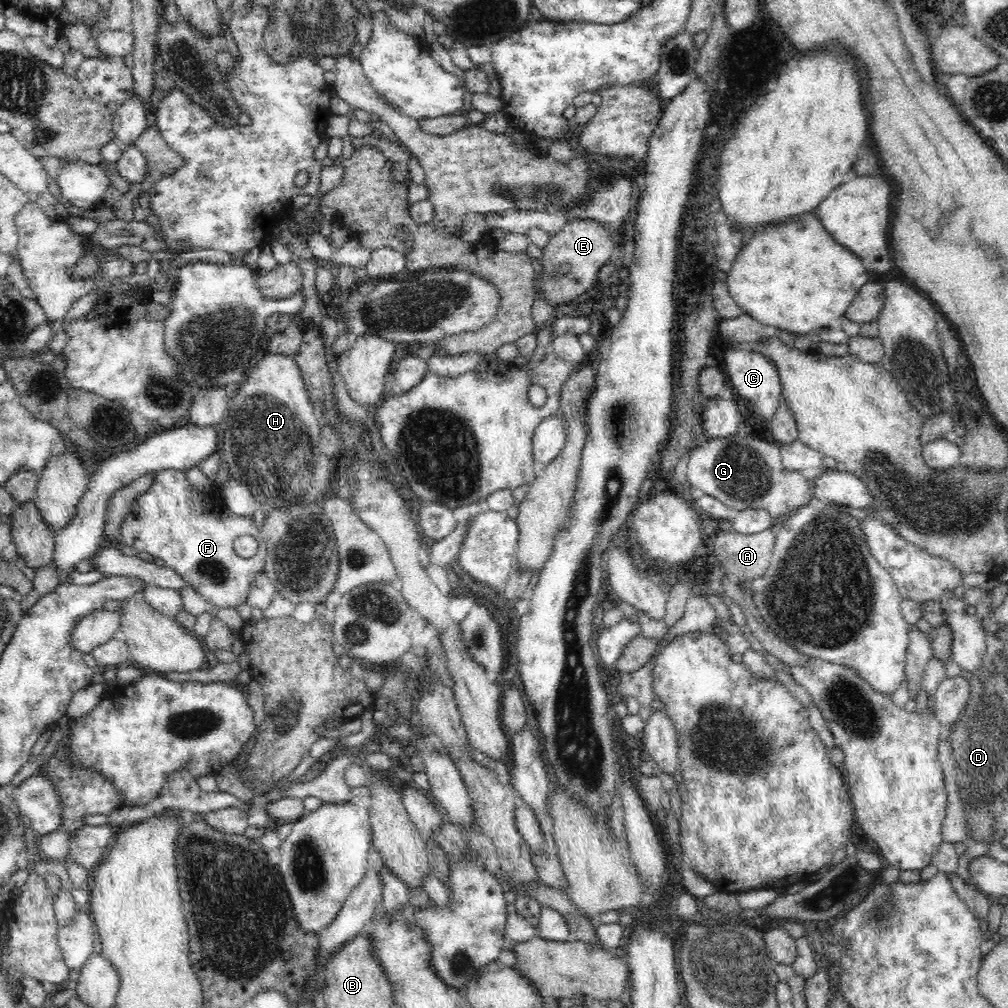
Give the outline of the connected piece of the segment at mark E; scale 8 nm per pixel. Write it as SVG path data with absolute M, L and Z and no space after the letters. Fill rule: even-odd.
M580 220L567 223L558 234L550 238L548 244L543 248L543 256L539 265L537 265L537 270L534 272L534 278L532 278L532 290L535 298L536 291L542 292L542 297L546 299L548 304L560 305L560 307L577 300L580 295L586 293L594 285L595 281L598 281L597 276L600 267L610 261L610 257L616 255L618 248L618 246L615 246L609 230L606 230L600 222Z

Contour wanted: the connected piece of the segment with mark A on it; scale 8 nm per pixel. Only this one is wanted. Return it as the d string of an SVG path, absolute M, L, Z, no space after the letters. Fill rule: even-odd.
M734 529L718 532L714 555L726 570L724 576L741 585L766 574L773 557L774 531L769 529L752 535Z

